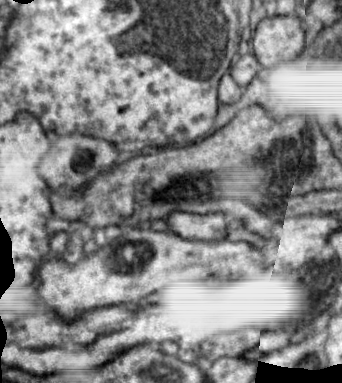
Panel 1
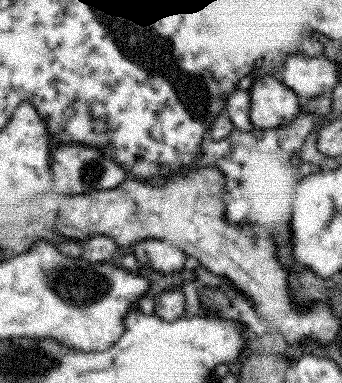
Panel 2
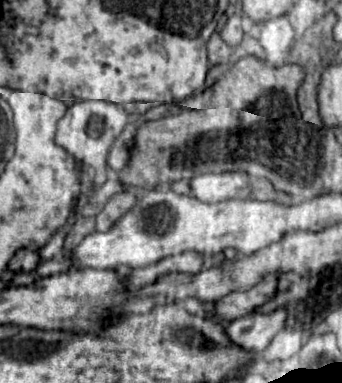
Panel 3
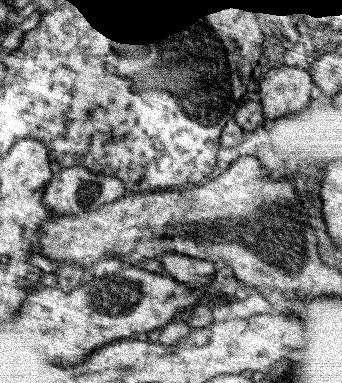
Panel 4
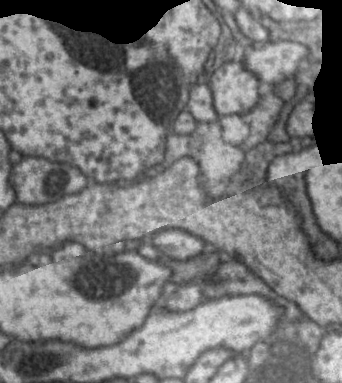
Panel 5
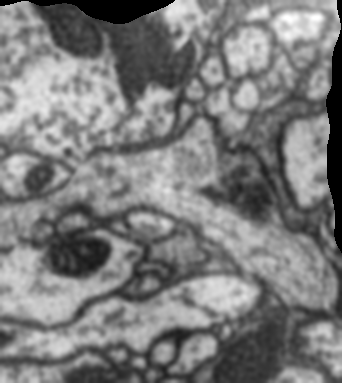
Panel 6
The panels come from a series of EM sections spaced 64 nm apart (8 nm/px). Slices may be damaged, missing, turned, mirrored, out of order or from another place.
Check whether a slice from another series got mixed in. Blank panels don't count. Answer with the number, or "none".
none

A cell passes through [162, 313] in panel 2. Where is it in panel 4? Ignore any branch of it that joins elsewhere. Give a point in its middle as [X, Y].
[177, 330]

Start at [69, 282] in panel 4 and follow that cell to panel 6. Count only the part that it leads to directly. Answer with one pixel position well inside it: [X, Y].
[37, 232]

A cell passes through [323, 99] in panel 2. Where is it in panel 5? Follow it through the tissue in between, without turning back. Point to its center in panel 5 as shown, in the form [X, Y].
[287, 91]

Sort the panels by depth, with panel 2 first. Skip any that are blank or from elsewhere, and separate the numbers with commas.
2, 5, 6, 4, 1, 3

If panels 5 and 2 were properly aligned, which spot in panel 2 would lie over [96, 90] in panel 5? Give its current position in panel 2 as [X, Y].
[138, 89]

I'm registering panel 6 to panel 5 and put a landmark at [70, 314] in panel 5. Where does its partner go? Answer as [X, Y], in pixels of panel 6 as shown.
[37, 290]

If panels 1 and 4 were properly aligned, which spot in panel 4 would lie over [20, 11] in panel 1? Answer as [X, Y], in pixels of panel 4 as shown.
[30, 45]

